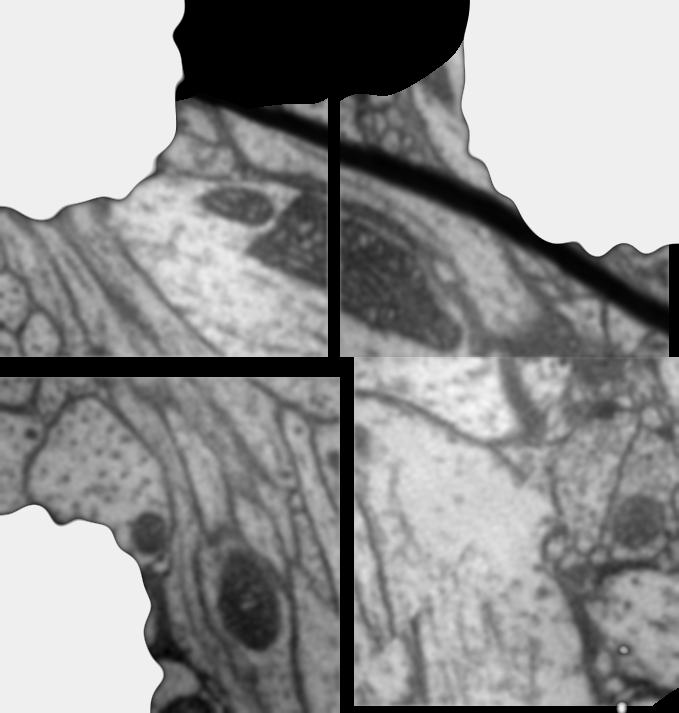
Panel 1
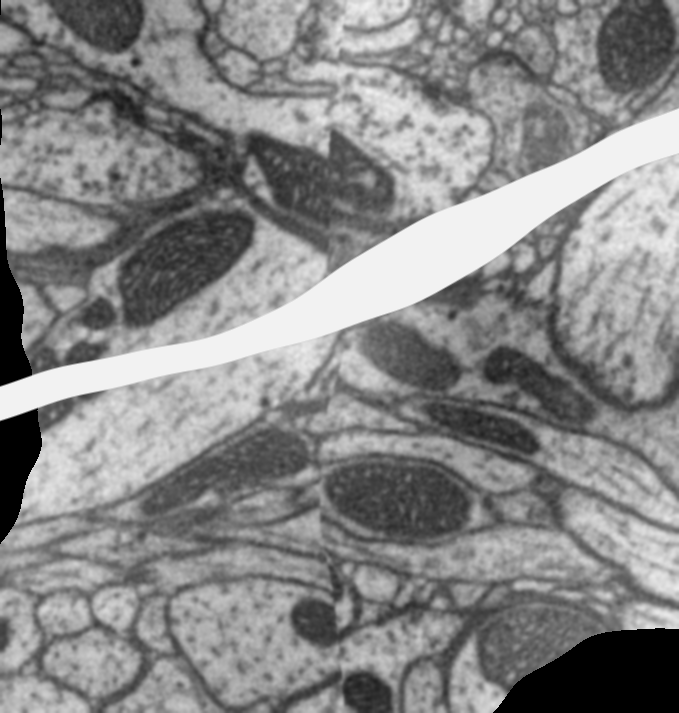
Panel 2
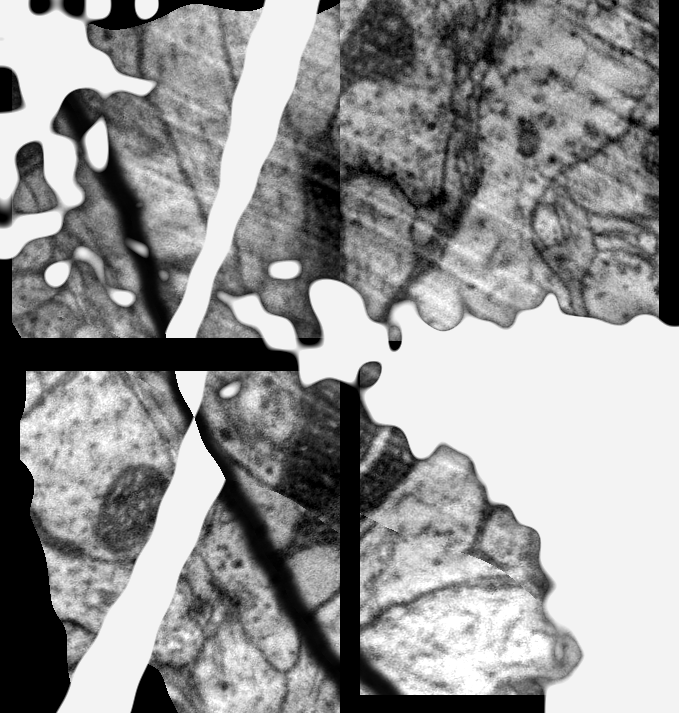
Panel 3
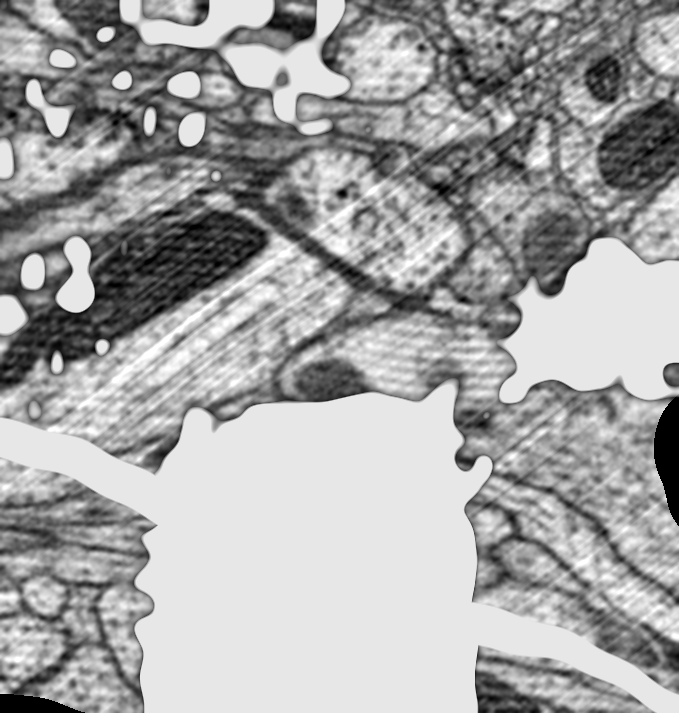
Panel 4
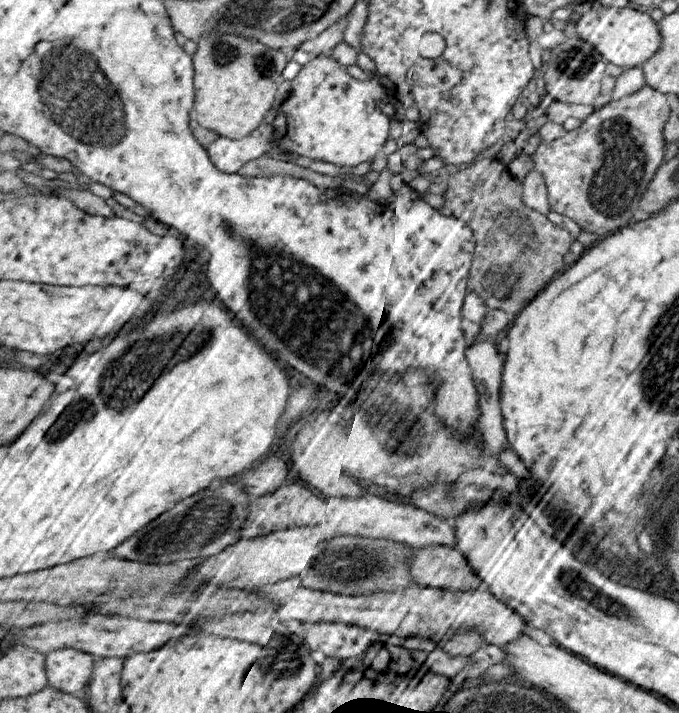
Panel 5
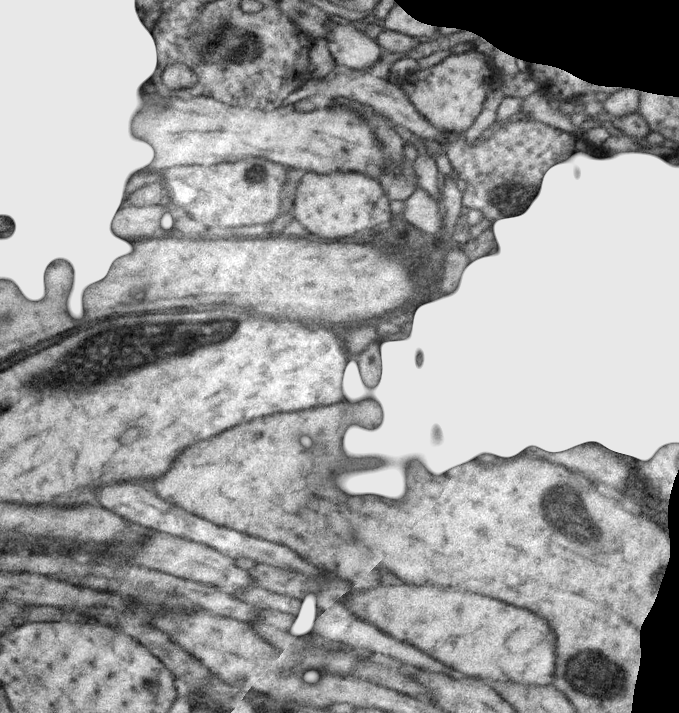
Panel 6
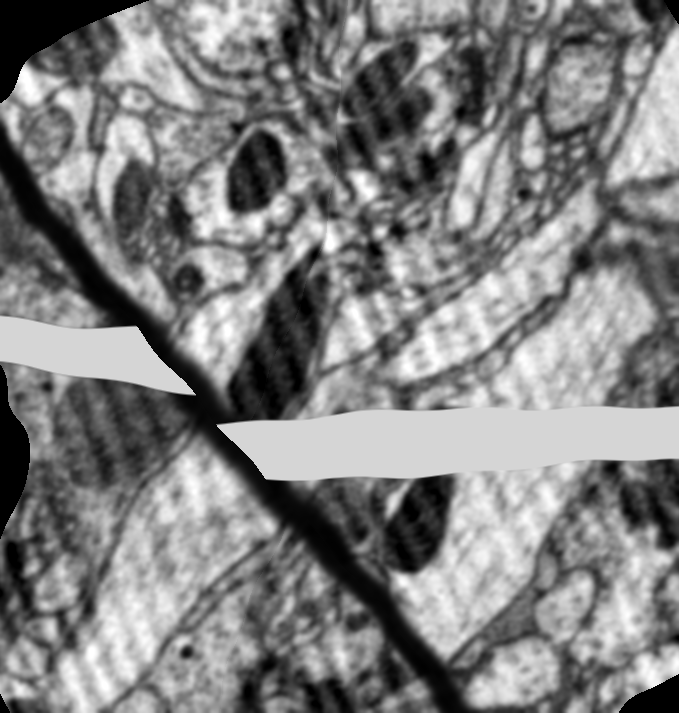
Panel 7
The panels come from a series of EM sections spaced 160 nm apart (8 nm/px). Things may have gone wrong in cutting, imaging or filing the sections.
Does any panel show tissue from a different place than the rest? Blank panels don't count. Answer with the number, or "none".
7

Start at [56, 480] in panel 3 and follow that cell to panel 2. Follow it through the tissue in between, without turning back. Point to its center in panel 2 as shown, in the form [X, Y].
[260, 640]

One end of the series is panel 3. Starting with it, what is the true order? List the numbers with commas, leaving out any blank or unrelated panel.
3, 5, 2, 4, 1, 6

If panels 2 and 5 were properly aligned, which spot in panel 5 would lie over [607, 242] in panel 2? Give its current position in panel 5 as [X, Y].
[578, 319]

